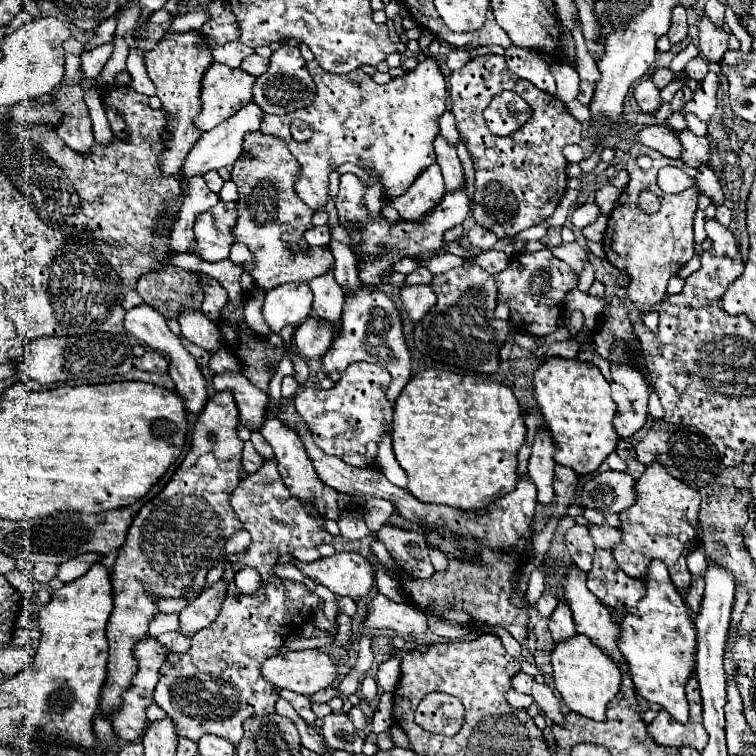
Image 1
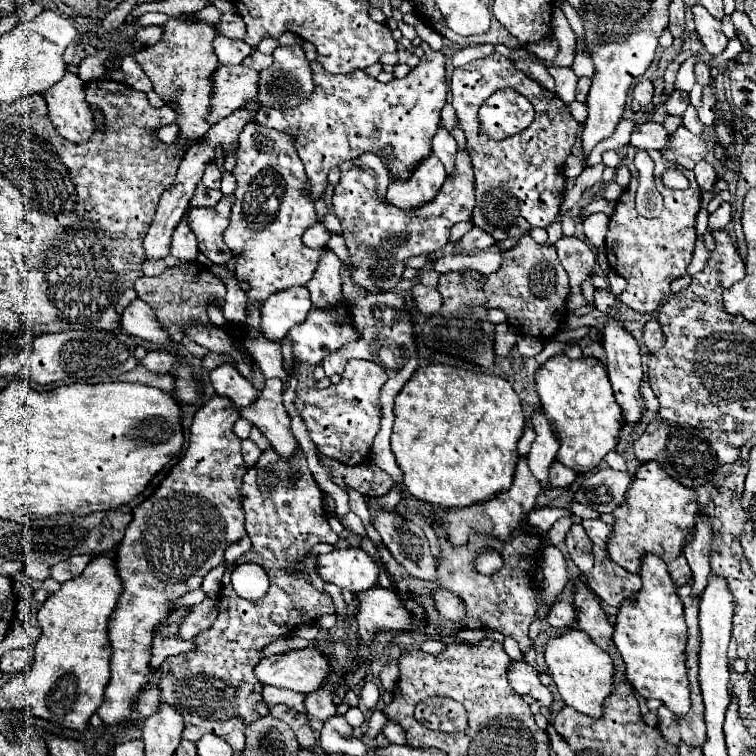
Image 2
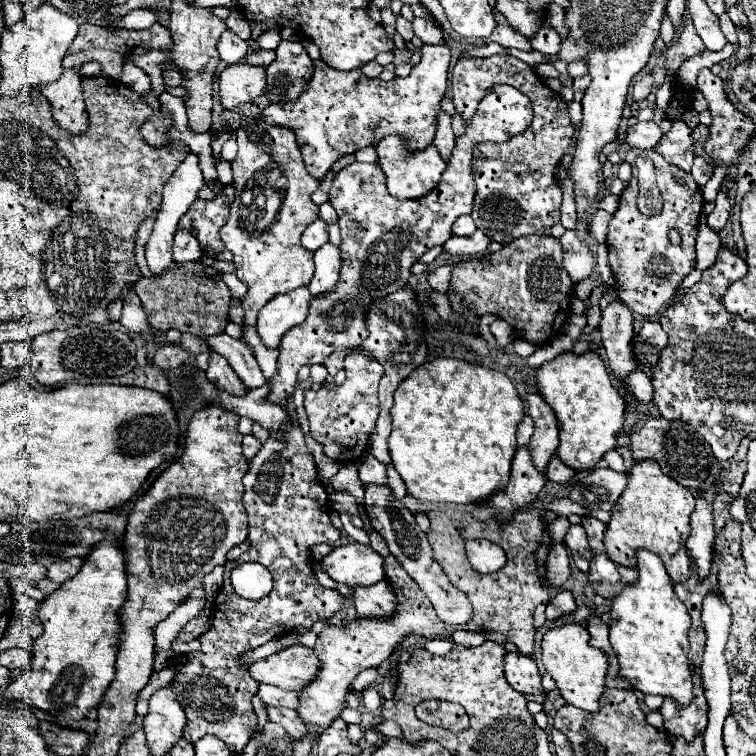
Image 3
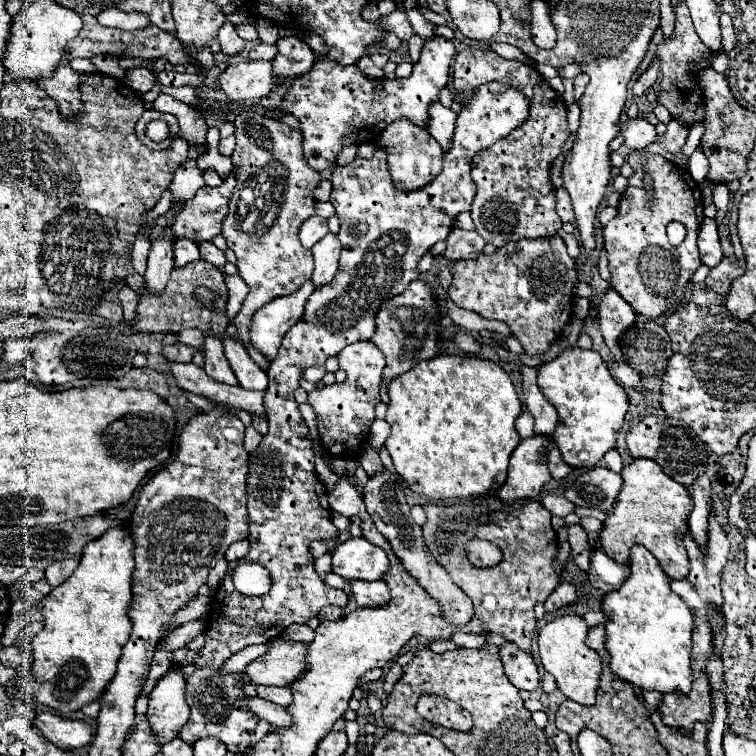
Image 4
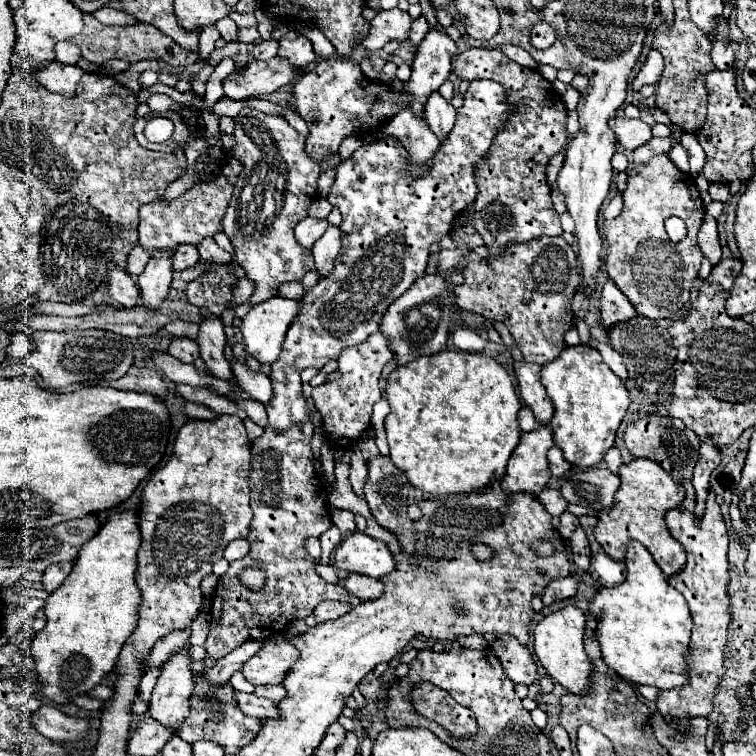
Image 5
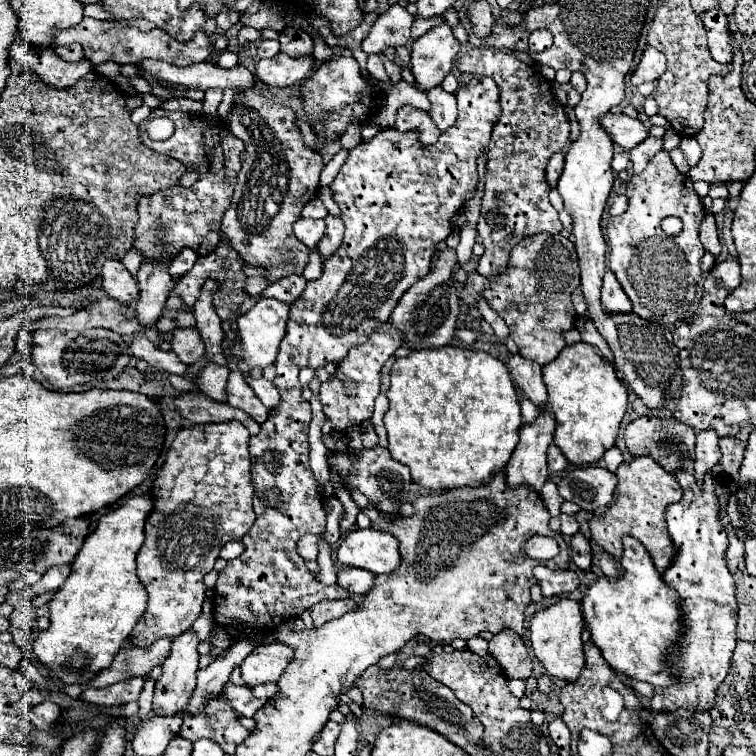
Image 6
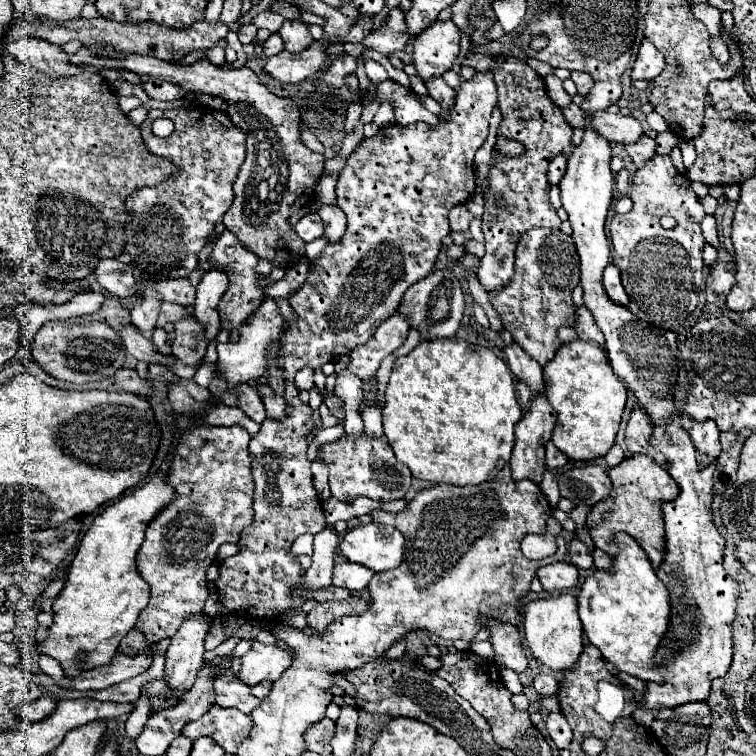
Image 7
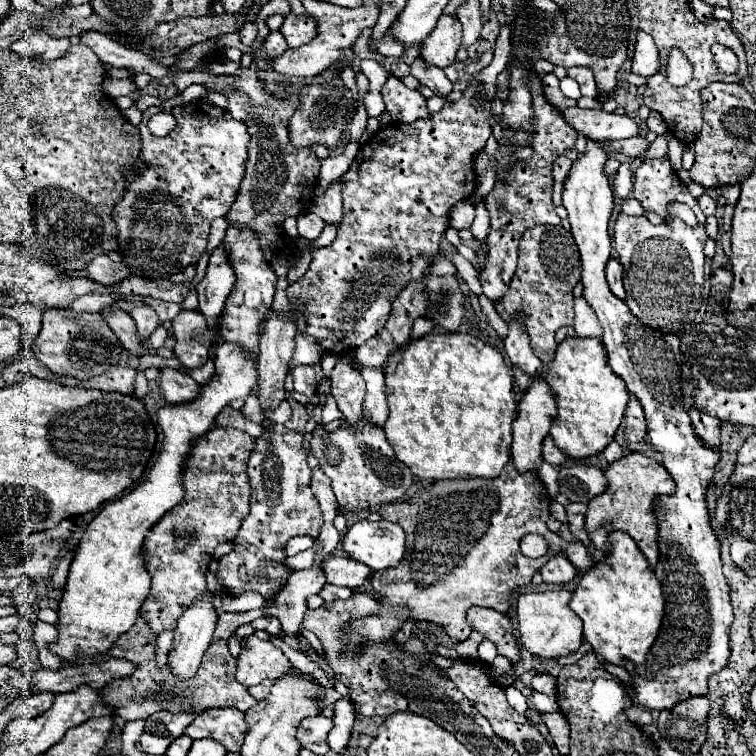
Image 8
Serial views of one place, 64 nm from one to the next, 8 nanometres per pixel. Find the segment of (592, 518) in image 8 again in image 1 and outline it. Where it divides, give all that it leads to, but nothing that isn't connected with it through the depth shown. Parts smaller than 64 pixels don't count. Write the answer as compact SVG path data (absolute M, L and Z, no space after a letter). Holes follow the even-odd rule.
M650 464L636 482L638 500L632 508L620 514L622 520L622 542L614 546L614 558L620 568L638 580L646 578L646 568L652 560L662 560L668 566L670 578L678 590L690 586L690 572L686 568L686 554L696 546L698 532L698 490L672 478L660 464Z

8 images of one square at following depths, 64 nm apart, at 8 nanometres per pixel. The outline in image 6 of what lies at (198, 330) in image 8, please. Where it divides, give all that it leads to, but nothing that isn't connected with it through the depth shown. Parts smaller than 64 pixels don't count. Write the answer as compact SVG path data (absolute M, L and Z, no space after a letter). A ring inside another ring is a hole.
M194 328L176 330L176 334L172 336L172 352L188 366L198 362L204 356L204 344L200 340L198 330Z

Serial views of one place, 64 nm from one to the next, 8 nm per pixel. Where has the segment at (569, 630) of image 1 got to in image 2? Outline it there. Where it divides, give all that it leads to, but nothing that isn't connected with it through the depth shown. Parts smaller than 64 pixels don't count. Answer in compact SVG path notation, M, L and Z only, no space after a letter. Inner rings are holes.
M558 600L548 616L546 616L548 624L554 626L554 628L572 628L574 626L574 620L576 620L576 610L574 606L570 604L570 600Z

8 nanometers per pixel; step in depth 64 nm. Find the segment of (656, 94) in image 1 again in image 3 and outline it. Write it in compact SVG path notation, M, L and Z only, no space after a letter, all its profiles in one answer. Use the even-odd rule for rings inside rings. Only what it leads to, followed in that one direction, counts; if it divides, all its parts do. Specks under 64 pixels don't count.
M648 74L648 76L644 76L640 82L636 82L636 84L634 84L632 94L634 94L634 100L636 100L636 102L640 102L640 100L646 100L650 92L652 92L652 76Z

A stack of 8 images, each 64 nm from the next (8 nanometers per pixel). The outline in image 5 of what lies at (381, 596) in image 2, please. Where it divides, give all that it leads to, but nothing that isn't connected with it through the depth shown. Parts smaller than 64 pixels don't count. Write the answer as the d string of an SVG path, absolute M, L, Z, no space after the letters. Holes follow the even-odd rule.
M348 574L348 578L342 580L342 586L362 602L374 600L384 592L384 584L380 580L362 574Z

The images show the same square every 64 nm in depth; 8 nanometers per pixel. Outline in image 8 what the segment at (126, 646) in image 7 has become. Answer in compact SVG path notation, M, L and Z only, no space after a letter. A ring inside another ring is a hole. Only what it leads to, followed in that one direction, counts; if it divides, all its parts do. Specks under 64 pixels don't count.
M138 618L138 622L132 626L130 632L126 632L124 636L118 638L118 642L110 648L108 656L98 658L96 662L106 662L108 658L126 658L134 664L138 664L136 672L130 678L122 678L122 680L112 680L108 686L104 686L100 690L100 696L106 704L116 708L116 714L124 720L138 720L138 718L148 718L154 712L160 710L170 710L170 712L178 712L178 710L194 710L196 714L208 710L208 708L222 708L222 706L232 706L238 708L242 712L246 712L248 708L252 708L254 704L258 704L254 700L254 696L250 696L248 688L244 684L238 684L238 680L234 678L236 674L236 660L232 658L232 654L228 652L228 642L220 640L214 642L204 658L202 658L202 666L198 668L196 676L192 680L178 680L170 668L158 668L156 666L156 656L154 656L154 636L148 630L148 624Z

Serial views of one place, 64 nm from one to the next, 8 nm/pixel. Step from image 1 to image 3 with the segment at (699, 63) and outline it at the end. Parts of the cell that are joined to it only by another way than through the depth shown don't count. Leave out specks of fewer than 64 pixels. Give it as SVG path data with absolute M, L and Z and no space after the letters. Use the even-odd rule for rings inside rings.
M702 68L698 74L698 90L704 94L708 100L710 112L712 112L712 126L710 126L710 138L704 144L704 150L716 160L716 166L734 166L740 156L740 148L744 148L750 142L750 134L754 132L754 122L752 118L744 116L740 110L732 106L724 92L724 82L714 76L708 68Z

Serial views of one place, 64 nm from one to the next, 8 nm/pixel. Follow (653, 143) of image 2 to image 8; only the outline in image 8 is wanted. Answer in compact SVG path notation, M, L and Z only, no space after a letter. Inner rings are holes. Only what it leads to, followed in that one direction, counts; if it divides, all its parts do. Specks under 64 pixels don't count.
M578 106L566 108L566 122L580 134L592 140L610 142L638 136L640 128L636 120L624 114L610 114L606 110L582 110Z

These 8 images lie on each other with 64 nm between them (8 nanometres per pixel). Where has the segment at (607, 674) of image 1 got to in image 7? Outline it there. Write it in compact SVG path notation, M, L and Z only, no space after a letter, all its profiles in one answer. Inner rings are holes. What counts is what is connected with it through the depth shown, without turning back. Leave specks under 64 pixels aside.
M556 594L552 598L530 602L524 610L524 634L528 650L544 666L554 672L572 670L582 654L582 622L578 616L576 598L570 594Z

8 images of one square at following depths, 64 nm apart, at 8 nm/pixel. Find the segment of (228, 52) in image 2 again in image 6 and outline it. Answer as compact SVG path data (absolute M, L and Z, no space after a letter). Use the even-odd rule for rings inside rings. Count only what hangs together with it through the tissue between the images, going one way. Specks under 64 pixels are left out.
M226 8L226 10L224 10L222 14L218 14L218 18L216 18L216 24L218 24L218 28L222 28L222 30L232 28L236 22L238 22L238 12L234 12L232 8Z

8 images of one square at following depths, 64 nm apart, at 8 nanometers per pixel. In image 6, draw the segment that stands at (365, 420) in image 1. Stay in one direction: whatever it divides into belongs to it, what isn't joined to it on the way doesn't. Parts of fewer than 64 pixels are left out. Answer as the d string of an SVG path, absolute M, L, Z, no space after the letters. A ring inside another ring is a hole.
M382 324L380 328L376 328L368 336L366 344L350 348L350 352L342 358L342 362L338 364L338 376L334 381L334 384L340 386L328 386L327 382L322 383L322 386L320 386L320 404L322 404L322 410L326 414L326 418L332 422L334 430L346 432L352 426L360 426L364 420L368 420L372 416L374 400L380 394L380 370L386 364L386 360L394 356L394 352L400 348L400 344L402 344L402 334L392 330L390 324ZM346 380L356 382L354 394L347 395L346 390L341 386Z

